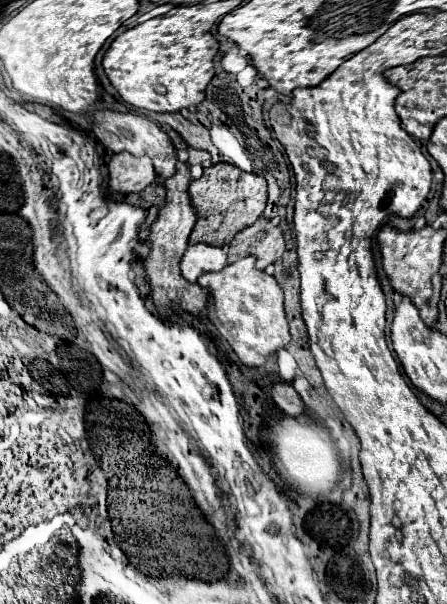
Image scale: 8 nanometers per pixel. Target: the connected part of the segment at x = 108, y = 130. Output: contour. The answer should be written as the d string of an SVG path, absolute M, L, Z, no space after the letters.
M109 109L107 111L95 111L91 131L113 153L129 151L133 155L147 155L155 165L157 179L143 191L143 199L157 205L157 207L165 205L165 189L161 187L161 183L175 173L175 163L177 163L177 153L175 153L175 147L173 147L171 139L167 137L167 133L163 133L153 121L149 121L145 117L131 115L131 113L117 113L117 111L109 111Z

